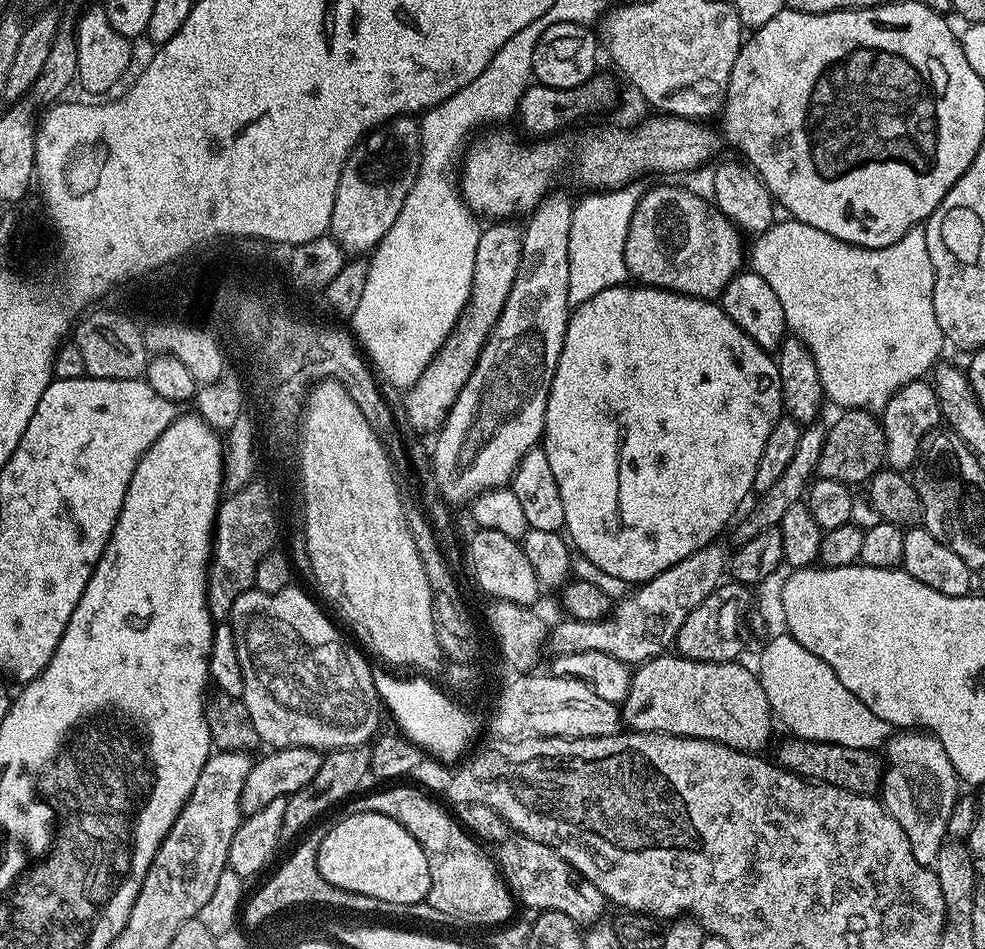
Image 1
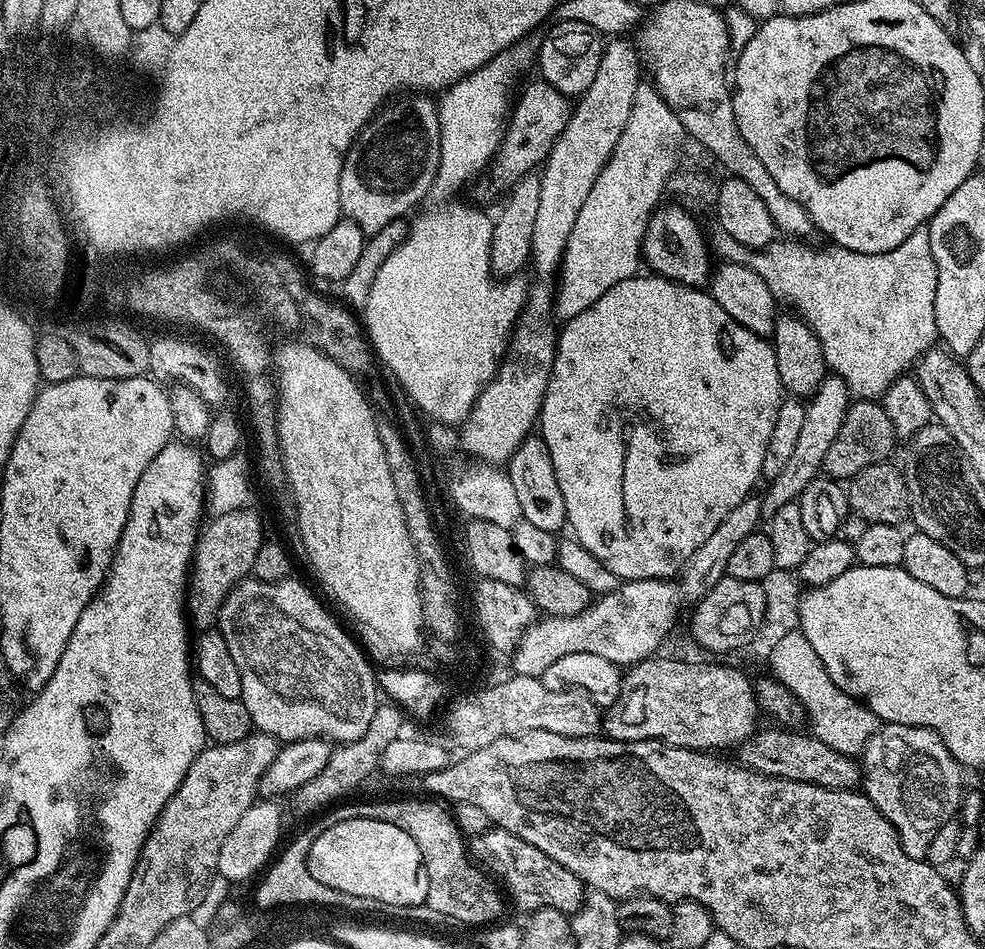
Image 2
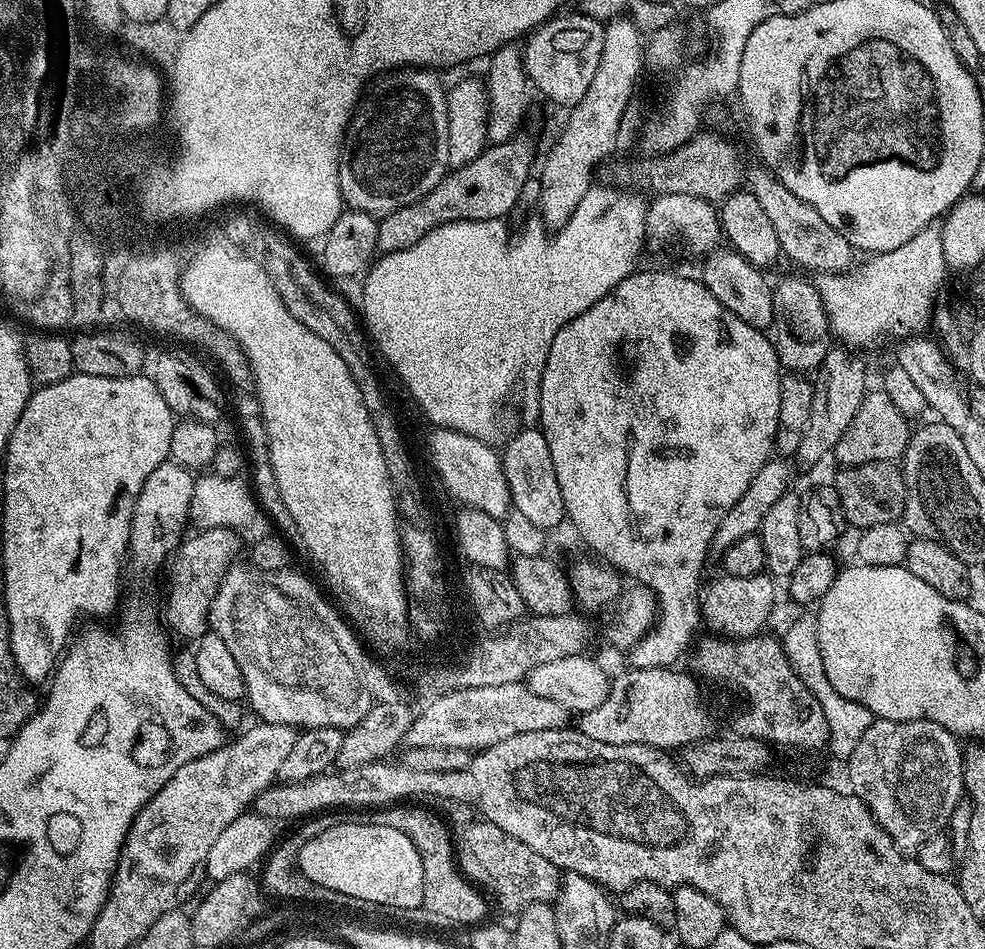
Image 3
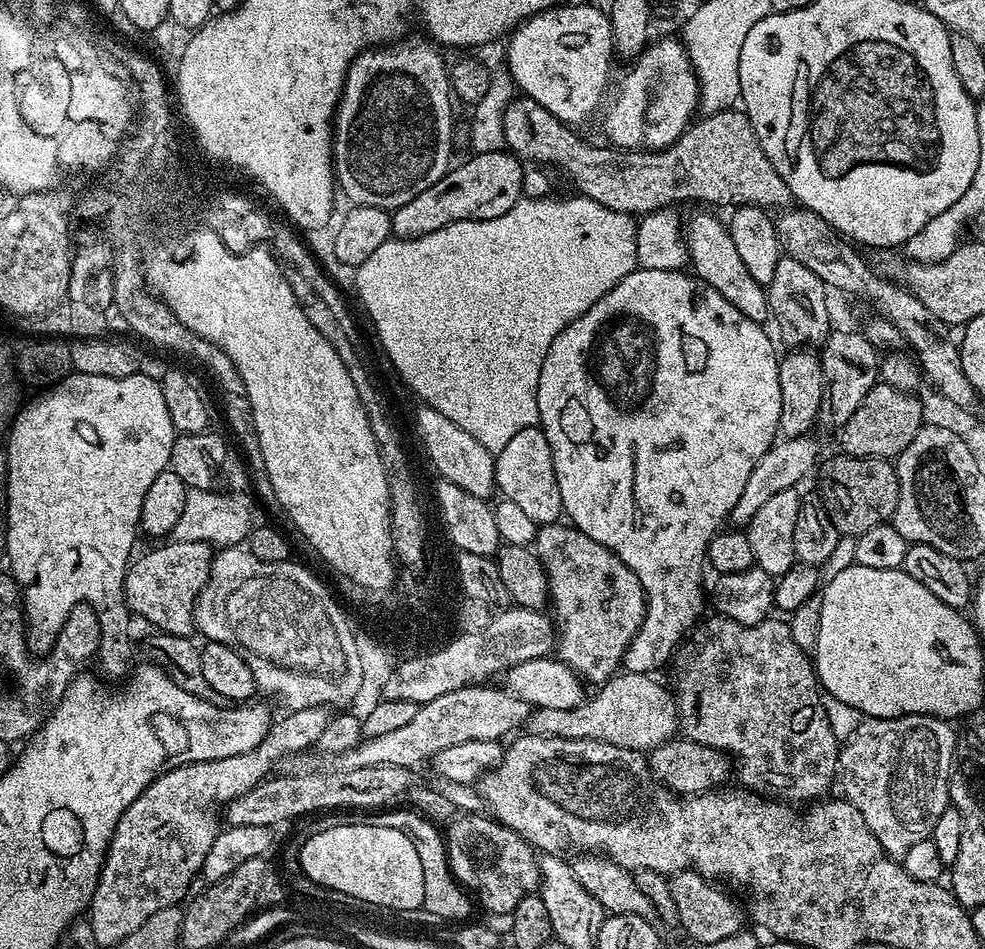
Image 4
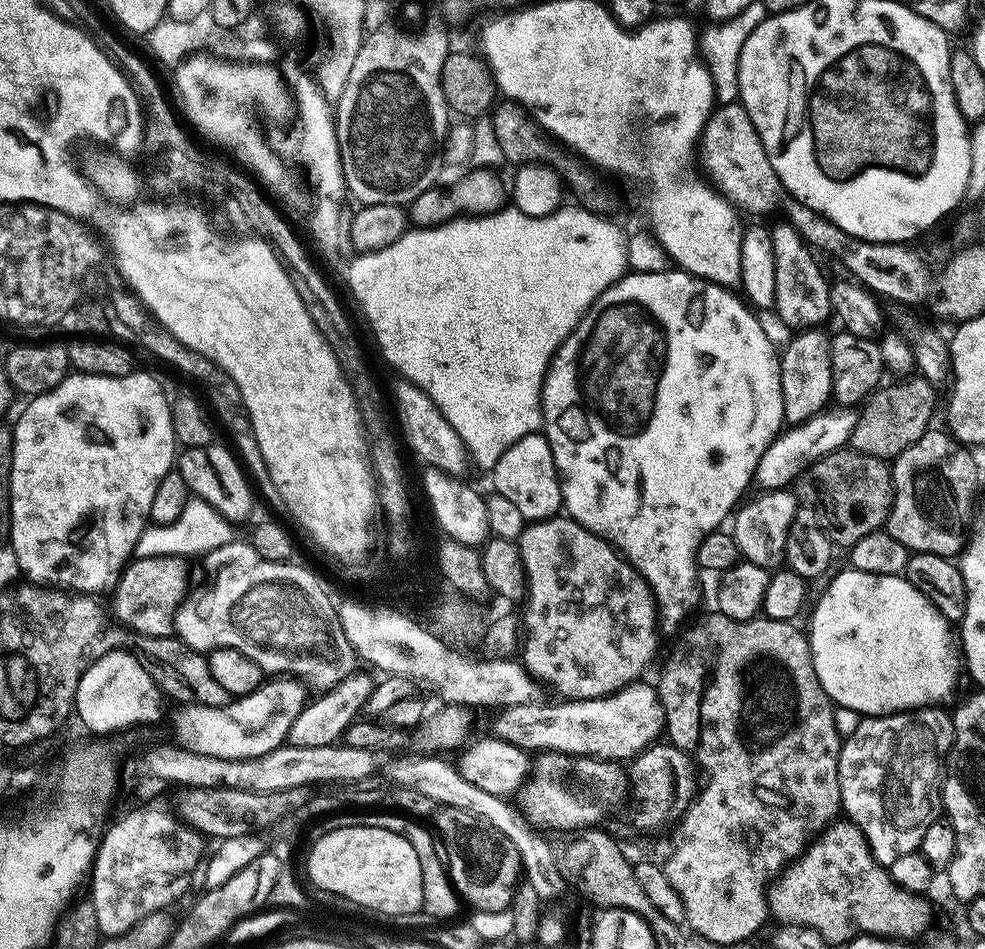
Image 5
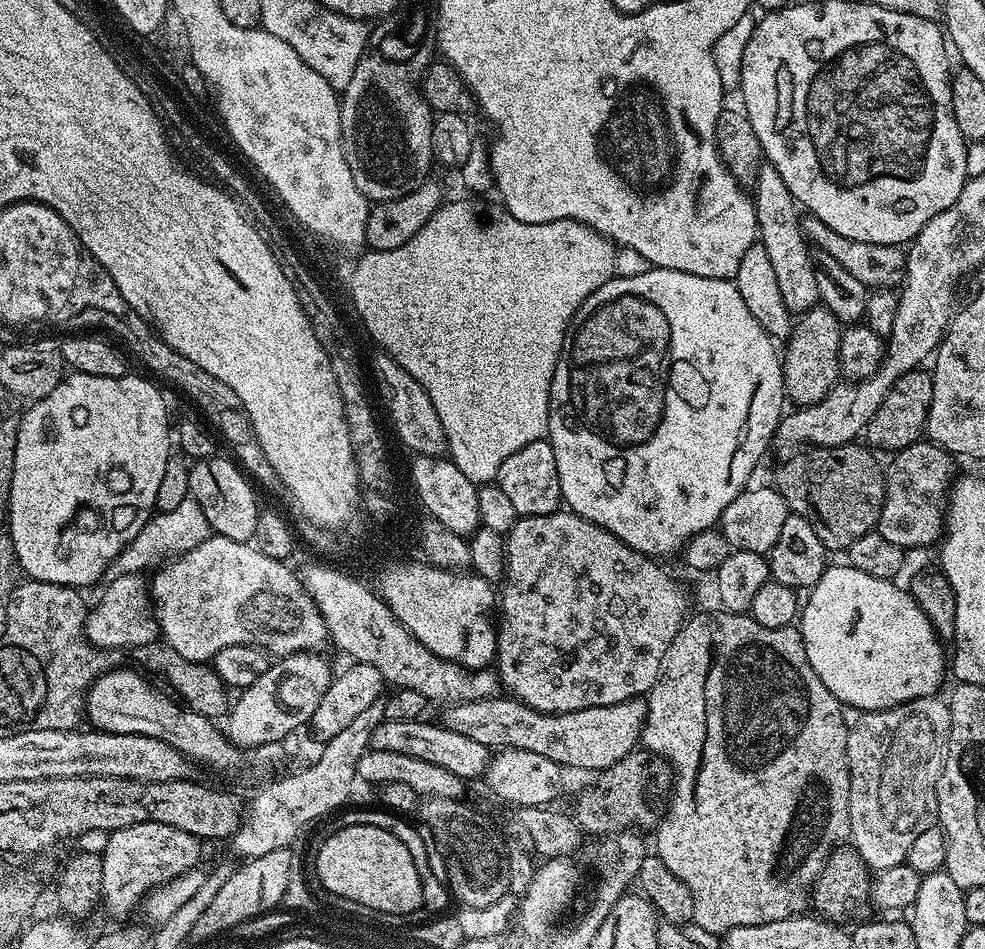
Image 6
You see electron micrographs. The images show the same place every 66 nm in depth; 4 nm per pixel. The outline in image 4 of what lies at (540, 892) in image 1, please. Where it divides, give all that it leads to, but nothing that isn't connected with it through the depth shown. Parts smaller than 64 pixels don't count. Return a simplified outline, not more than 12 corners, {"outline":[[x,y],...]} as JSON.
{"outline":[[488,814],[447,821],[448,864],[485,913],[541,887],[537,849]]}

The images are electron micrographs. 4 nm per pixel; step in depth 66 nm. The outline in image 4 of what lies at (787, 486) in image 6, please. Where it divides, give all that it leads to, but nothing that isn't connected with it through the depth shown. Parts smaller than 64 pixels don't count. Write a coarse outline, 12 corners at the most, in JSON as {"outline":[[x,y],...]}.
{"outline":[[835,454],[820,501],[841,536],[887,524],[900,483],[892,460]]}

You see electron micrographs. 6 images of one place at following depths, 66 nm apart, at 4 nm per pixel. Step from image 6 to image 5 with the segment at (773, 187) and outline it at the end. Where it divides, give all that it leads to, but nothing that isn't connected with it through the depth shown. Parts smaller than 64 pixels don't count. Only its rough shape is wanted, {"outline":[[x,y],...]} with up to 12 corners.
{"outline":[[787,222],[771,225],[775,315],[791,330],[832,316],[830,280]]}

